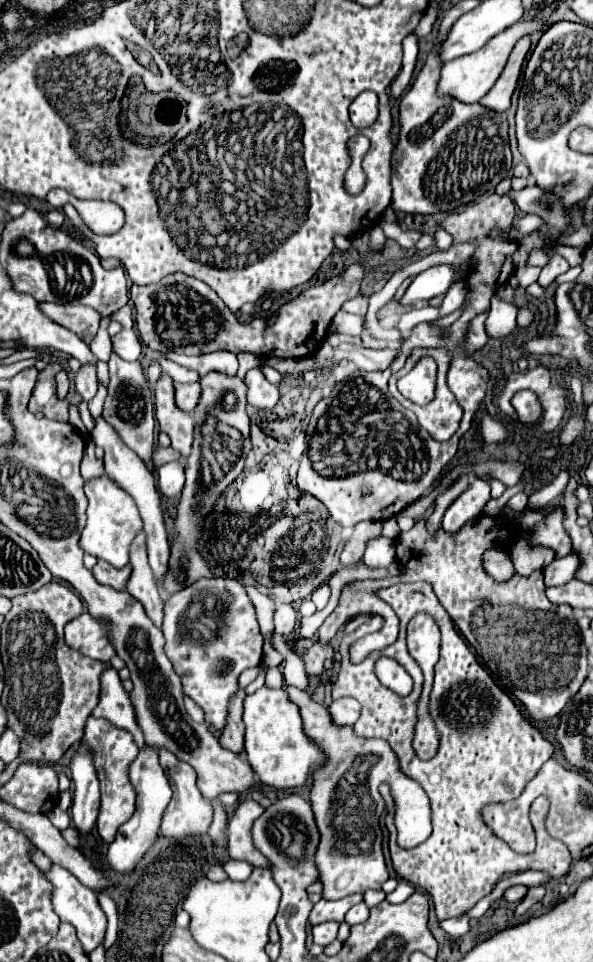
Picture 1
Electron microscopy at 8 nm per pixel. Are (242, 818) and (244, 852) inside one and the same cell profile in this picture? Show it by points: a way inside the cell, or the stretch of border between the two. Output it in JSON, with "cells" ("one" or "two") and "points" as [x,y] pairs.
{"cells":"one","points":[[245,835]]}

